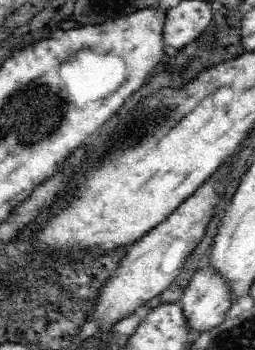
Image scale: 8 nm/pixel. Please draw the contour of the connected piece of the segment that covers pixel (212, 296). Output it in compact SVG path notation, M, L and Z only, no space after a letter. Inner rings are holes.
M211 264L196 270L192 274L192 278L185 285L180 299L188 326L192 328L194 334L213 329L214 326L221 325L224 322L224 319L227 318L226 312L232 305L229 290L227 280L221 274L218 274Z

